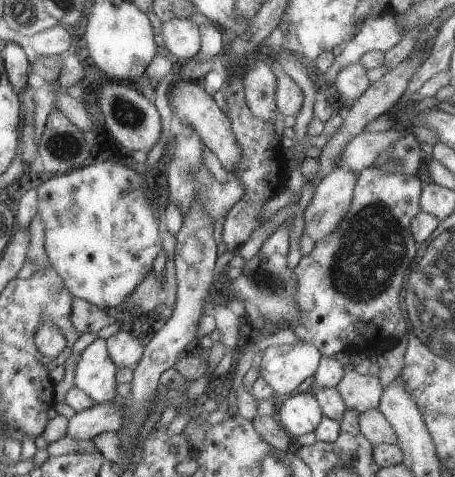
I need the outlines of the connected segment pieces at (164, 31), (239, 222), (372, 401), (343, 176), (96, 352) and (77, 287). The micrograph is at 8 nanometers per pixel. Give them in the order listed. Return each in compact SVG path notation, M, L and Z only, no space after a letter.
M171 18L169 22L162 22L159 28L164 45L161 51L167 53L175 62L195 59L199 52L199 31L193 21Z
M227 72L223 82L227 83L225 88L227 98L224 100L228 107L227 120L230 122L231 132L235 136L237 146L239 146L240 158L239 164L235 166L235 170L230 173L229 177L237 178L243 185L243 196L231 206L231 210L227 212L221 226L222 242L226 250L233 252L245 244L253 231L271 220L271 214L263 221L257 221L257 217L260 216L267 200L273 198L284 187L285 182L287 182L288 170L286 169L286 159L283 155L284 148L281 146L280 136L275 133L271 122L259 120L251 114L244 99L241 78L233 77L233 72Z
M348 370L335 387L347 409L355 409L361 414L379 406L382 386L375 376L358 375Z
M344 166L321 177L304 210L303 232L317 242L327 240L351 206L357 175Z
M96 338L80 353L74 370L74 386L87 394L94 404L112 402L116 393L116 369L105 340Z
M108 160L88 166L75 167L73 170L46 180L36 188L36 212L39 212L39 218L41 218L44 226L44 249L48 258L48 264L59 274L59 278L63 280L63 286L67 288L67 292L71 294L71 297L81 298L102 309L118 309L120 304L123 304L123 300L135 290L136 286L139 286L141 278L151 272L151 262L153 262L153 259L157 256L159 250L161 250L161 240L157 233L157 220L153 218L151 200L146 197L144 190L147 190L147 186L143 178L139 178L137 172L127 166L111 161L108 162Z

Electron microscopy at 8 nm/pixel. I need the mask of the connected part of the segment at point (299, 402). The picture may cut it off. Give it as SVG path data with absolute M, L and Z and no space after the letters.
M312 391L282 399L275 414L276 422L293 438L314 432L321 418L323 414Z

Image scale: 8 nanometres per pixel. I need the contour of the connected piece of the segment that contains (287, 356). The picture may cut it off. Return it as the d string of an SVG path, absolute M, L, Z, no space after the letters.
M309 343L271 345L262 350L258 369L274 393L283 397L317 370L321 357Z

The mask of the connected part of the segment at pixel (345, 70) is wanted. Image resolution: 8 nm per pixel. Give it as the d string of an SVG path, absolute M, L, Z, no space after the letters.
M359 63L343 66L334 79L335 90L345 105L350 105L359 98L369 83L366 68Z

